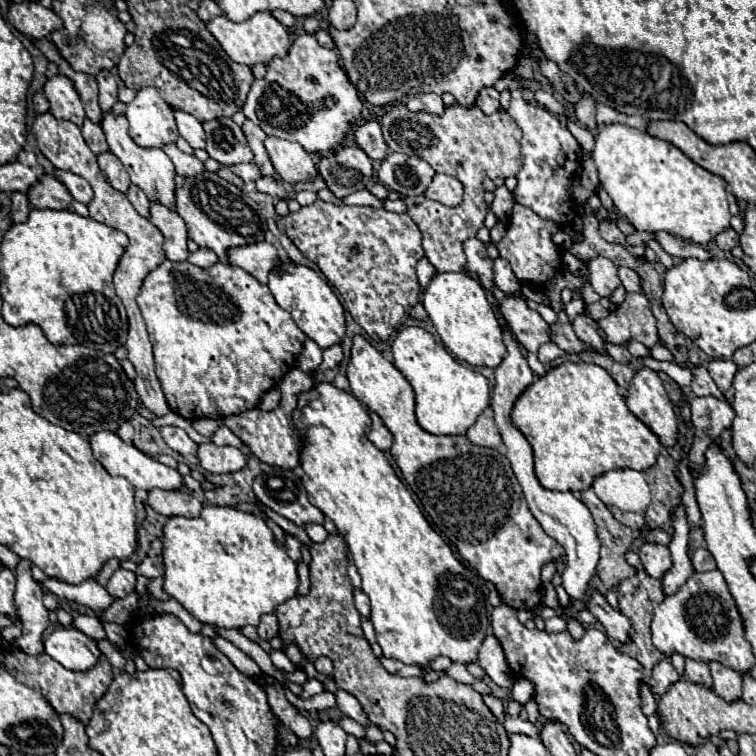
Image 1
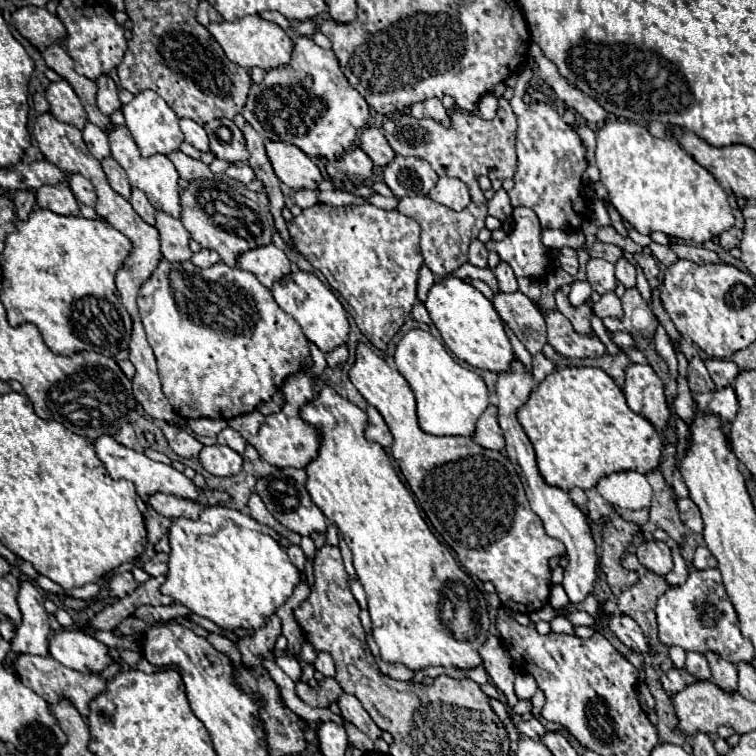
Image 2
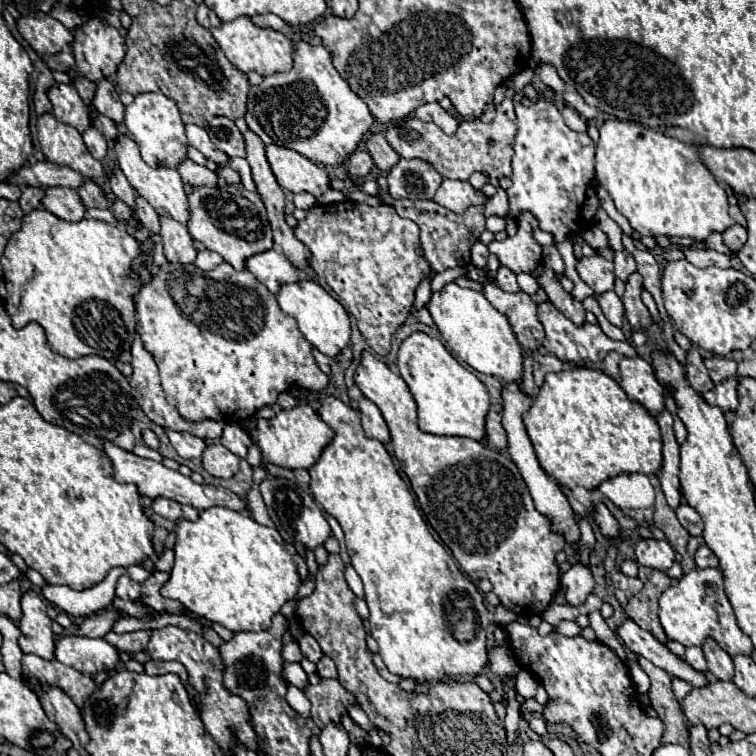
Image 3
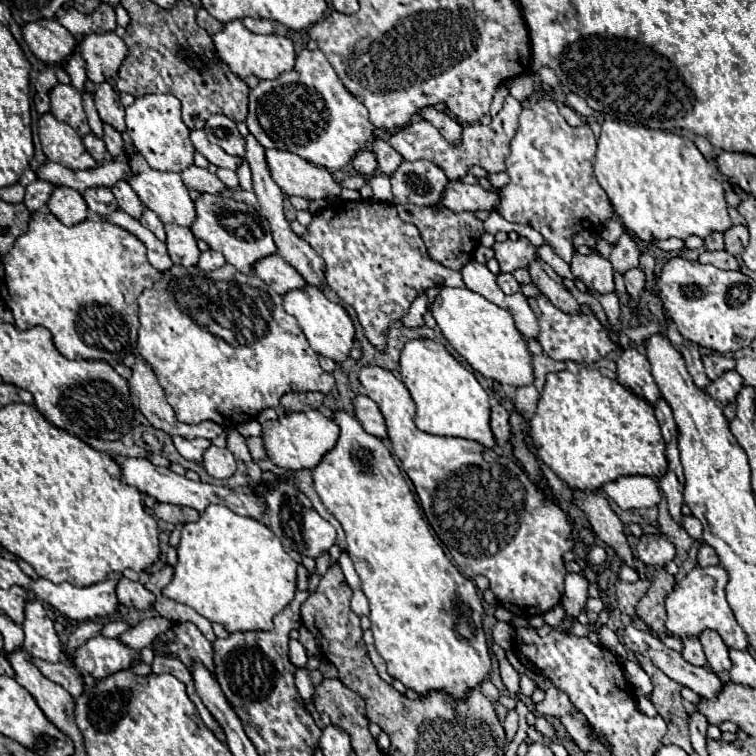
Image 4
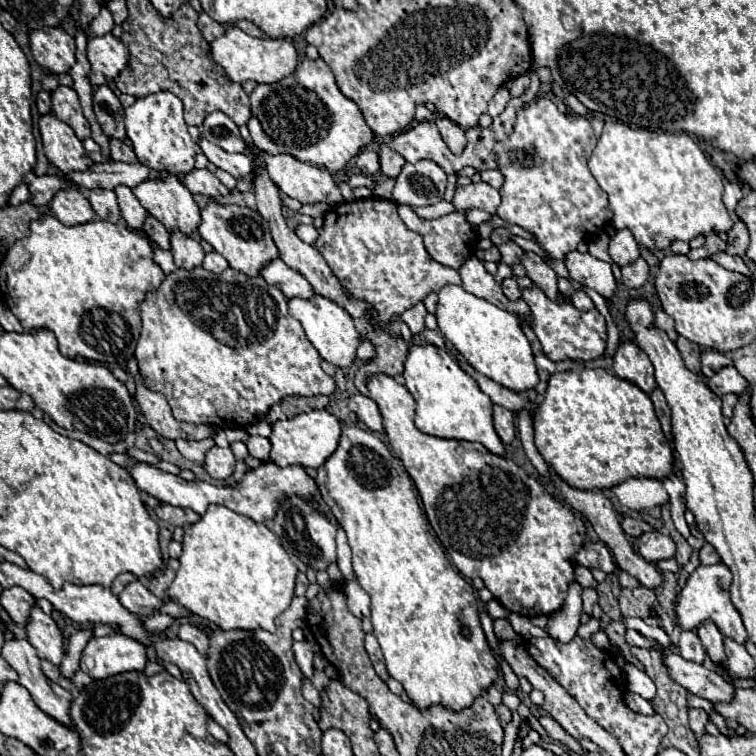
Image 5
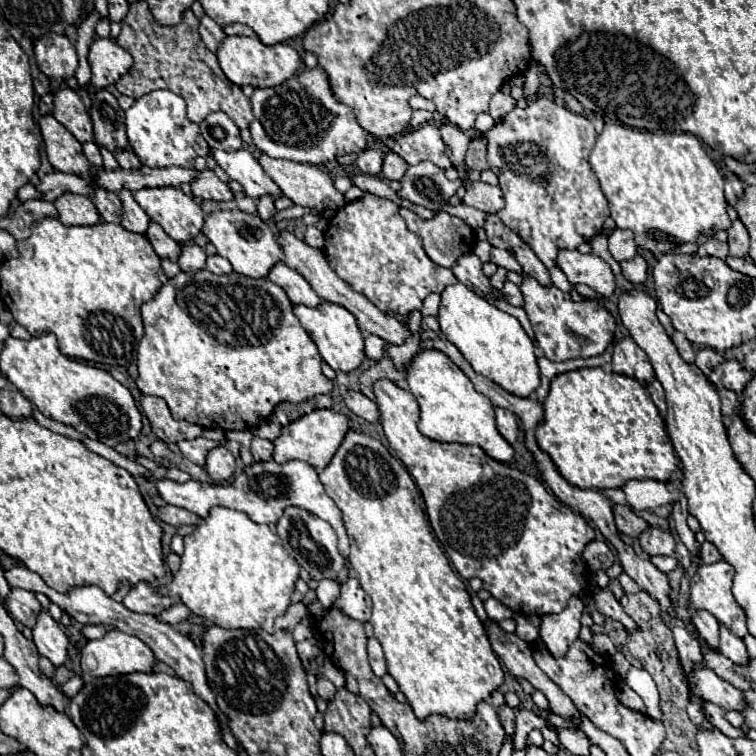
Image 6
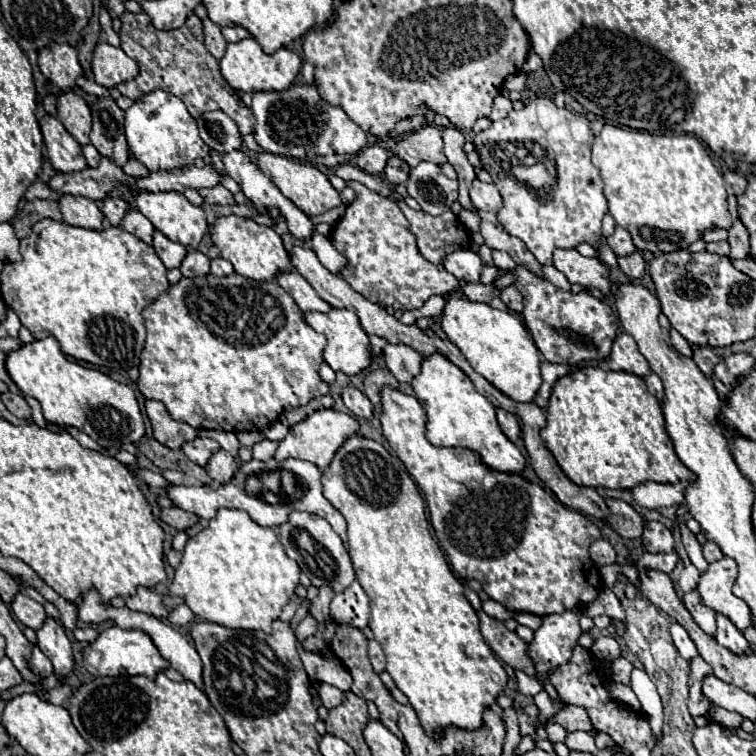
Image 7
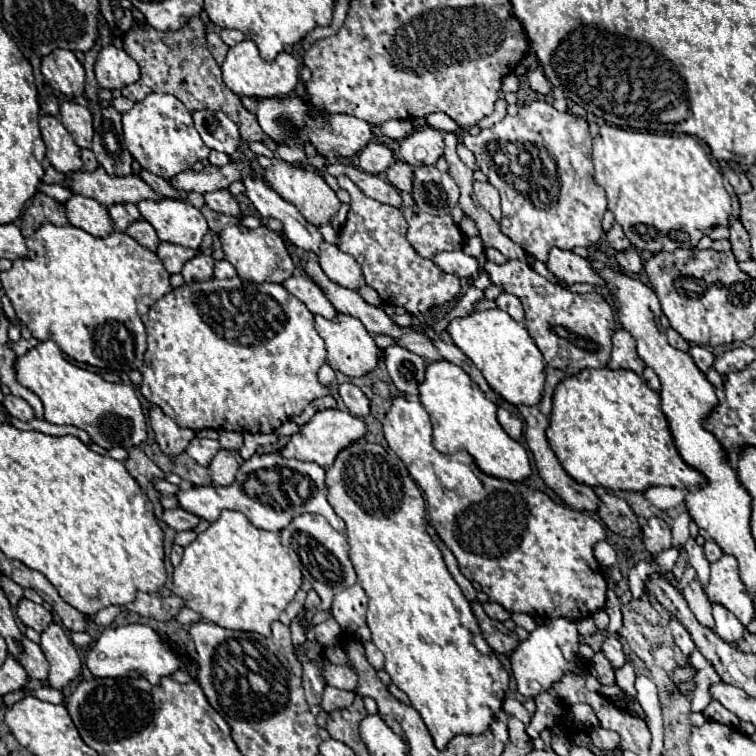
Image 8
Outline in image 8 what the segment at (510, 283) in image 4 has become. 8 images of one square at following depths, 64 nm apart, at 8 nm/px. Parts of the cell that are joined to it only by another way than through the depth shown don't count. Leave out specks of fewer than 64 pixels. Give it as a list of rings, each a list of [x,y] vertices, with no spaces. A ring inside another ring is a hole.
[[[502,292],[498,298],[496,298],[496,304],[500,310],[508,312],[516,322],[522,322],[524,320],[524,308],[522,308],[522,302],[518,296],[514,294],[508,294],[508,292]]]

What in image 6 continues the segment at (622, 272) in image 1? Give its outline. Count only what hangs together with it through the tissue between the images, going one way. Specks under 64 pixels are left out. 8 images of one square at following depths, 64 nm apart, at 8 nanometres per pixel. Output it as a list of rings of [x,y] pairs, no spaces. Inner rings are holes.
[[[616,228],[608,238],[608,248],[610,248],[610,254],[614,256],[616,262],[630,260],[638,254],[638,246],[634,242],[632,230],[618,230]]]

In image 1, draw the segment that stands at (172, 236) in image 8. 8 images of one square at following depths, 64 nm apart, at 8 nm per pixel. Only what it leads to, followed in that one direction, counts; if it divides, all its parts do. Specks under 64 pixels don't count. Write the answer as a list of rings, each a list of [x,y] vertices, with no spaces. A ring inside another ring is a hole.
[[[108,110],[108,112],[102,114],[100,126],[106,134],[106,142],[110,146],[110,152],[120,158],[126,172],[130,174],[130,180],[138,188],[142,188],[150,200],[158,198],[158,202],[166,202],[166,206],[174,206],[174,176],[176,176],[176,172],[174,172],[174,164],[162,152],[162,148],[142,148],[142,146],[138,146],[128,134],[128,120],[126,120],[124,114],[114,114],[112,110]]]

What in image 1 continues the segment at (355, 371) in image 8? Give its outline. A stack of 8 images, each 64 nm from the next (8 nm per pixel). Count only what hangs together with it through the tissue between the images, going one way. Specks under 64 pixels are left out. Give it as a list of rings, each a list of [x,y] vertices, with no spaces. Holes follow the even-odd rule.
[[[282,262],[278,264],[270,276],[268,276],[268,288],[274,296],[274,300],[278,302],[280,308],[288,310],[292,314],[292,320],[298,324],[298,328],[312,338],[322,350],[340,344],[340,340],[344,338],[346,332],[346,320],[344,320],[344,308],[338,302],[336,294],[332,292],[330,284],[326,280],[322,280],[318,276],[318,272],[314,272],[308,266],[296,264],[296,262]]]

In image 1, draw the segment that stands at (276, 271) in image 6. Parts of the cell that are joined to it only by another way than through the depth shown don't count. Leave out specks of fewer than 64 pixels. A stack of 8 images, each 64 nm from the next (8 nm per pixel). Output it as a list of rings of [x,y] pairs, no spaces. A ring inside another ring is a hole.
[[[254,242],[246,246],[234,246],[228,252],[228,262],[238,264],[248,274],[252,274],[258,282],[266,284],[266,278],[274,266],[278,266],[278,250],[268,242]]]

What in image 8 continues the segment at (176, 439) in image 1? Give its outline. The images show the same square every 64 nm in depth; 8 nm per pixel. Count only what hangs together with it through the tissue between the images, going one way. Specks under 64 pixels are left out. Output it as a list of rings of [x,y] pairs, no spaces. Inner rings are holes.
[[[194,438],[188,448],[186,454],[190,458],[194,458],[200,466],[208,466],[210,460],[214,458],[214,454],[220,450],[220,442],[218,440],[210,440],[210,438]]]

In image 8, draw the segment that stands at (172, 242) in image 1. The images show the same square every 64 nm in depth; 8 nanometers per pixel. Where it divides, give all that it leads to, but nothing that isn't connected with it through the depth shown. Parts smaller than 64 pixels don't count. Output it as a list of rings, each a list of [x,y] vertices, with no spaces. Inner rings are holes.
[[[196,254],[192,260],[188,260],[182,268],[182,276],[186,282],[194,280],[210,280],[214,276],[214,258],[206,254]]]

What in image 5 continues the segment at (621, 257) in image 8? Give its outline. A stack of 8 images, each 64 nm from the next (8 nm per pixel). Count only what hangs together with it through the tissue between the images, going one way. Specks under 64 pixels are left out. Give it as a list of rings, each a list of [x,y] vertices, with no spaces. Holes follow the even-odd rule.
[[[638,258],[638,262],[632,262],[630,266],[622,268],[622,282],[632,290],[632,288],[640,288],[646,280],[648,280],[650,268],[646,264],[644,258]]]

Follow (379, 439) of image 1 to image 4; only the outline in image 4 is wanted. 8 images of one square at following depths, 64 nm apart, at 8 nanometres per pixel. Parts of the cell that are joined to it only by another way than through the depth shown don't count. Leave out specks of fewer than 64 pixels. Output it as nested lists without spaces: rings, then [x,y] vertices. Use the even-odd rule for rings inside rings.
[[[356,396],[354,398],[354,412],[356,412],[356,418],[358,422],[362,424],[362,428],[376,436],[376,438],[386,438],[386,424],[384,424],[384,418],[378,410],[378,406],[368,398],[368,396]]]

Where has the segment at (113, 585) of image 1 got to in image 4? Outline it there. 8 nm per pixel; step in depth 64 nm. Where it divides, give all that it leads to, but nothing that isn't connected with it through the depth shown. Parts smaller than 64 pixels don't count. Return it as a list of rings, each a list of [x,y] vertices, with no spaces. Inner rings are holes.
[[[128,578],[118,580],[116,594],[118,594],[120,604],[128,608],[136,608],[136,610],[148,610],[152,608],[152,602],[154,602],[152,592],[148,592],[140,582],[132,582]]]

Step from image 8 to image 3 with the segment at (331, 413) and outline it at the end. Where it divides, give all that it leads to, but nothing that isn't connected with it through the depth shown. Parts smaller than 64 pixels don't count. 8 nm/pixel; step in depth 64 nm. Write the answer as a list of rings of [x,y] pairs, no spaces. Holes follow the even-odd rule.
[[[298,404],[290,410],[278,412],[274,418],[252,418],[256,424],[252,430],[248,430],[248,436],[252,442],[260,448],[262,458],[274,466],[296,470],[296,468],[310,468],[320,458],[322,450],[328,446],[330,438],[334,436],[330,426],[322,422],[310,404]]]

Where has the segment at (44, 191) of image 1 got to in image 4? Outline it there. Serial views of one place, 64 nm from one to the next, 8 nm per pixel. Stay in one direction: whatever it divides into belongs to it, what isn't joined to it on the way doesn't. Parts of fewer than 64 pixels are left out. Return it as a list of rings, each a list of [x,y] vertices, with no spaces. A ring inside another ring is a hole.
[[[66,186],[54,188],[46,206],[66,226],[74,226],[88,218],[88,206],[86,206],[82,194],[76,190],[70,190]]]

